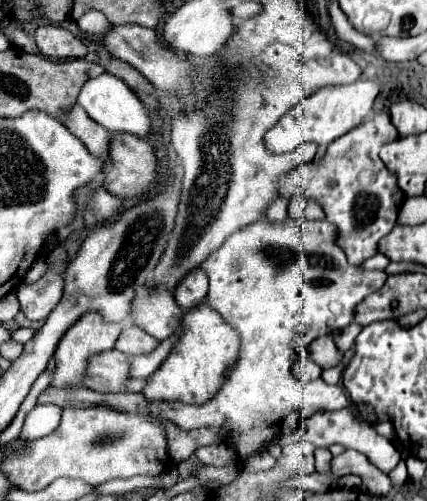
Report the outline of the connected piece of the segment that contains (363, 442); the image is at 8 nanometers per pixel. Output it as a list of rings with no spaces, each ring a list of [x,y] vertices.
[[[342,408],[336,412],[326,412],[326,414],[316,414],[312,418],[306,418],[300,422],[298,430],[292,434],[292,440],[308,440],[310,444],[314,444],[316,448],[328,448],[332,444],[342,444],[344,448],[354,448],[360,450],[368,456],[368,460],[372,460],[372,464],[376,464],[382,472],[390,472],[392,468],[396,468],[396,464],[400,462],[400,452],[398,448],[392,444],[392,440],[388,440],[386,436],[380,436],[374,426],[370,426],[366,420],[358,418],[352,408]]]

